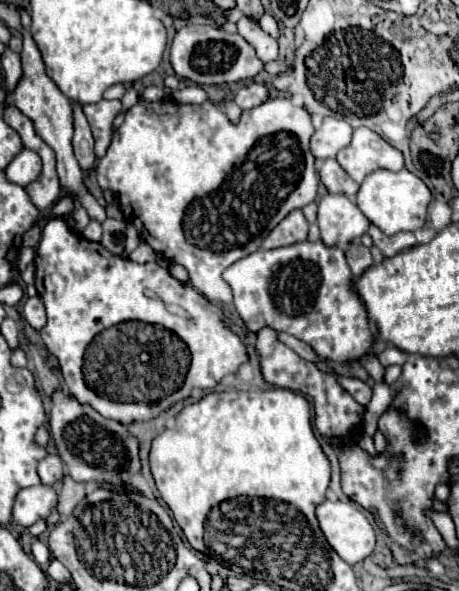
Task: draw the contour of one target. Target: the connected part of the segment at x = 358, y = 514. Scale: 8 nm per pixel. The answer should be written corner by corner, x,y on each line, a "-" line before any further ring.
312,422
314,434
319,441
324,453
330,460
331,464
331,481
328,492
326,493
326,501
320,503
316,507
316,517
318,517
318,523
320,523
320,529
324,533
324,537
328,539
330,547
348,563
348,565
356,565
360,561
364,561
372,549
374,549
374,543
376,543
376,537
374,537
374,527
368,523
368,519
364,517
364,509
356,502
351,501
347,497
341,488
341,471
339,461
337,457
337,450
331,444
328,443
327,438
323,437
317,431
314,422

